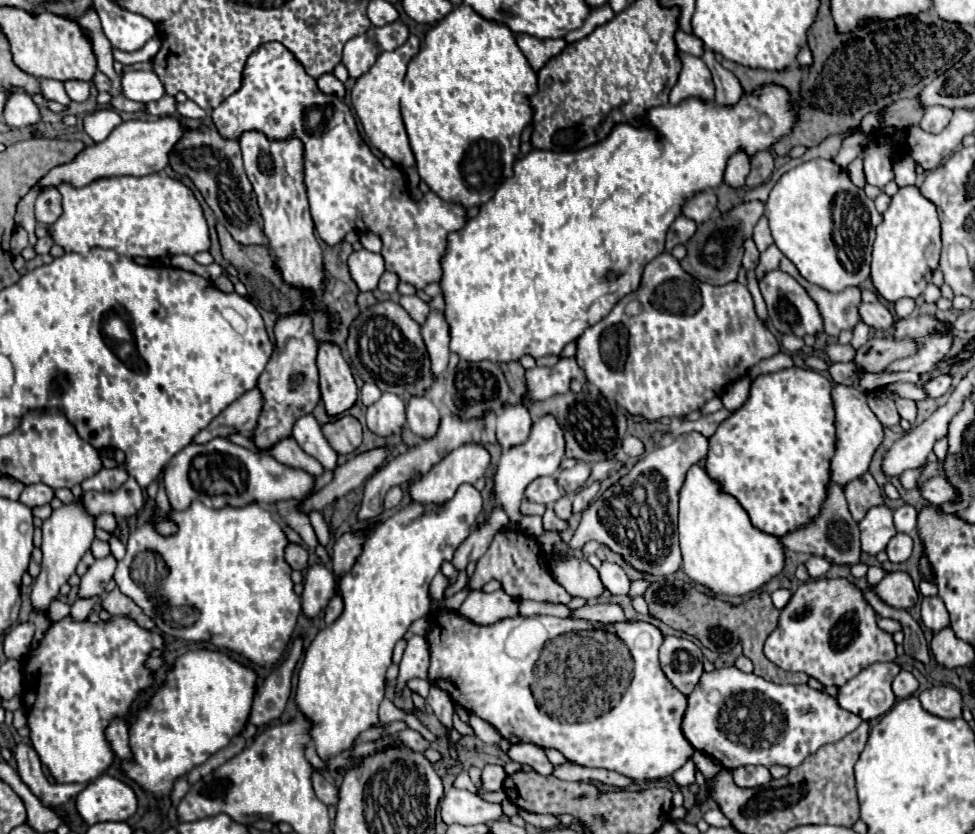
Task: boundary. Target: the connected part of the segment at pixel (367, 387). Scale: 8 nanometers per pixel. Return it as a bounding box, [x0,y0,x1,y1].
[360,384,380,406]

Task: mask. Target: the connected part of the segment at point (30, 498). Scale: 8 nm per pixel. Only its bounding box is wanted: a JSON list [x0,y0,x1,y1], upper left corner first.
[20,484,54,508]

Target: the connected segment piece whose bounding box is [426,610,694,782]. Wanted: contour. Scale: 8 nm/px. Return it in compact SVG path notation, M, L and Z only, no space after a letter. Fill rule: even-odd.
M436 610L430 614L430 630L426 636L430 642L430 684L446 690L450 698L456 700L460 706L468 708L472 714L490 722L510 744L530 742L540 748L556 748L574 764L588 766L588 768L608 768L636 782L660 780L660 778L672 776L676 768L684 766L690 760L690 756L694 754L694 748L692 744L688 744L680 728L680 722L686 710L686 696L672 686L672 682L664 676L660 668L658 648L664 642L664 634L650 622L626 620L626 622L606 624L606 632L620 636L620 640L624 640L624 644L628 644L628 650L632 652L632 658L636 664L632 684L628 686L628 692L624 692L624 700L620 700L620 704L616 704L616 708L612 708L608 716L600 716L600 720L590 720L588 724L560 724L560 720L552 720L550 716L544 716L540 708L536 708L536 700L530 692L530 684L534 676L534 664L544 644L570 630L576 630L576 620L572 618L516 616L516 618L500 620L492 626L480 626L462 618L452 610L448 612Z

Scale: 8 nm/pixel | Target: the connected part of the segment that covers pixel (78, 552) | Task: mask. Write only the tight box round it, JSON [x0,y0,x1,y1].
[32,500,94,614]

